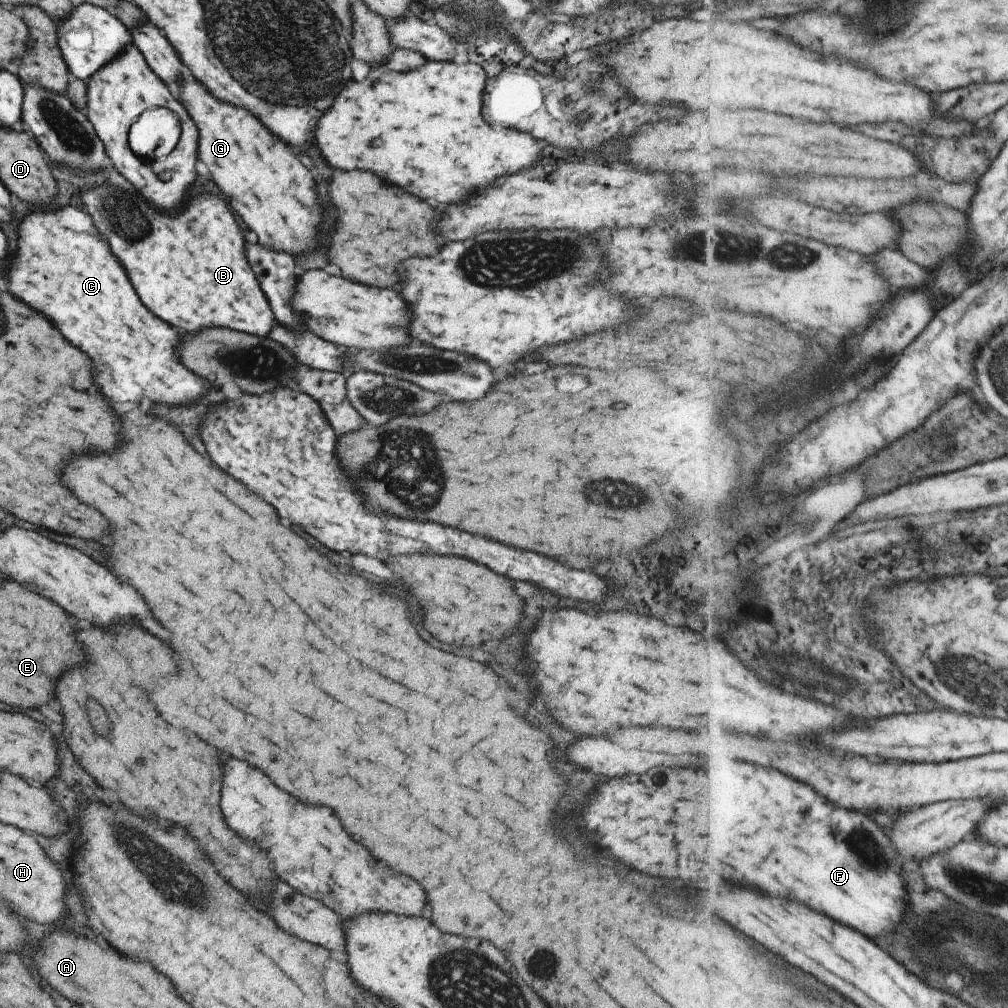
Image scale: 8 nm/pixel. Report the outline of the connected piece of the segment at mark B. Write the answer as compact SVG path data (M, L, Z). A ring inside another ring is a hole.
M99 180L92 182L95 185L79 191L76 196L97 232L109 242L108 247L113 256L117 256L119 264L125 268L141 304L145 304L153 316L185 334L205 327L221 327L248 335L266 336L275 324L271 307L259 290L257 280L243 256L243 238L237 224L233 222L233 214L217 196L203 192L177 212L159 212L145 204L145 200L134 189L129 187L128 190L122 190L102 183Z

